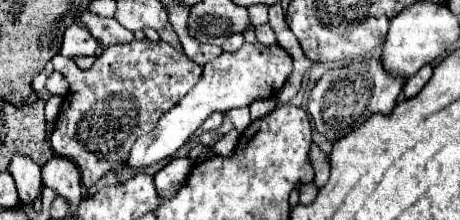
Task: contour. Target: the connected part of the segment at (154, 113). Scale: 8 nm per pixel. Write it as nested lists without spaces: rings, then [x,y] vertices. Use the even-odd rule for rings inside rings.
[[[149,39],[105,49],[87,71],[61,55],[55,55],[52,64],[69,81],[69,93],[57,117],[51,147],[79,167],[85,187],[95,185],[107,171],[119,171],[137,137],[151,133],[159,117],[173,109],[201,75],[201,67],[195,61],[189,61],[189,57],[163,41],[153,43]]]

